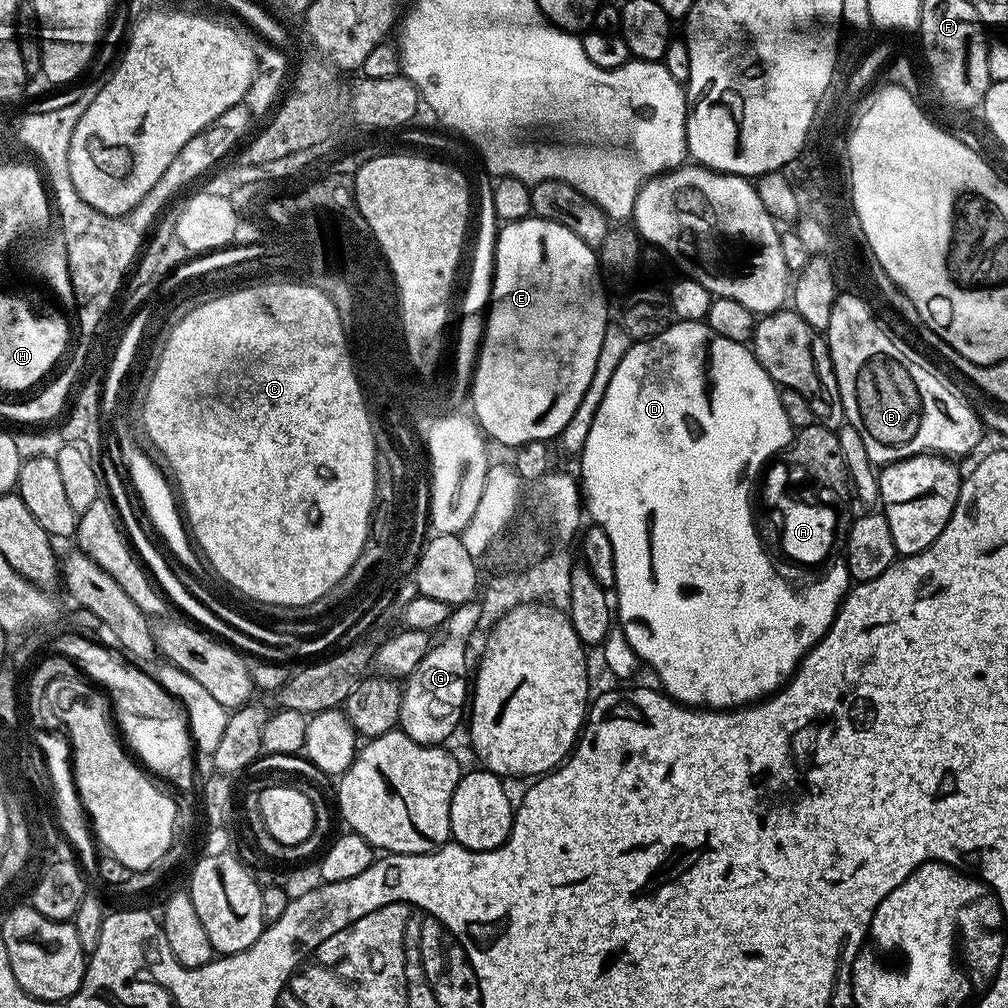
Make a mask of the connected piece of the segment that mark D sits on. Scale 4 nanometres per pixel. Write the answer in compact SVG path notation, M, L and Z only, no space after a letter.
M699 320L669 323L658 335L648 340L637 340L631 346L633 348L617 362L616 369L604 388L604 397L598 400L593 425L590 426L584 449L578 455L578 483L583 507L587 515L588 512L592 515L591 523L608 535L610 546L614 550L614 616L626 642L630 642L641 662L654 668L660 679L661 689L676 703L703 706L708 710L743 708L745 704L757 703L772 693L779 692L796 671L795 659L768 660L768 644L776 644L780 652L789 648L796 652L797 657L807 656L812 647L827 634L828 627L840 610L841 602L848 594L848 565L843 559L833 559L823 569L824 577L801 592L795 592L778 573L772 572L774 561L760 538L757 523L754 520L752 522L752 483L755 482L764 460L773 459L772 452L783 453L791 445L794 429L786 418L786 410L782 410L780 388L772 381L770 374L762 370L751 347L730 342L730 338L722 338L722 334L714 334L707 322Z

